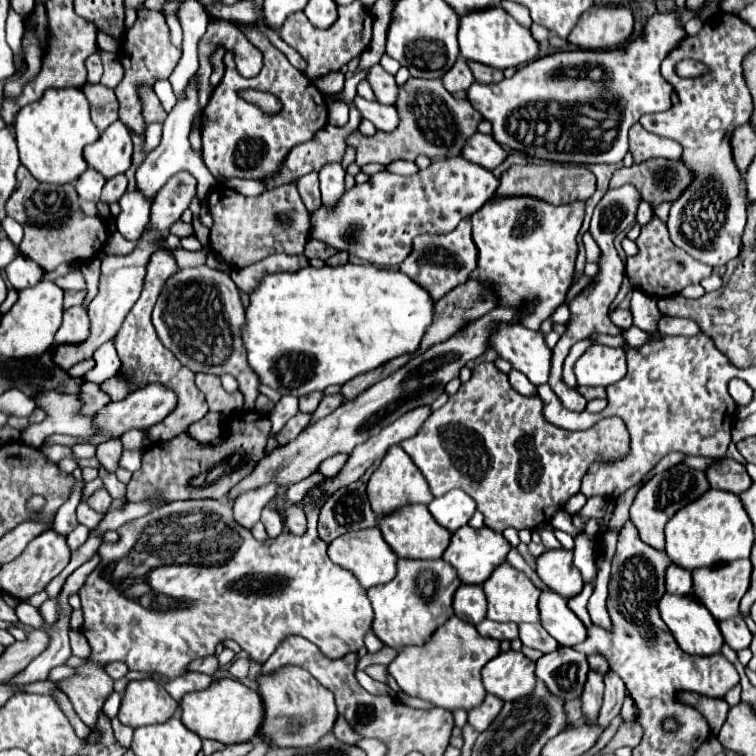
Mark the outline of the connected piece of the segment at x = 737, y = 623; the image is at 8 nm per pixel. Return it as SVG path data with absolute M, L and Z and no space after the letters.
M732 617L732 619L722 621L720 629L722 629L722 635L726 639L726 645L730 645L734 651L750 647L752 633L750 633L750 629L742 617Z

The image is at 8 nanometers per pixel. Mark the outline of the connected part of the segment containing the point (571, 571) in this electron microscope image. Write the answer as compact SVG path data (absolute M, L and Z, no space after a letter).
M548 549L536 559L536 573L558 595L570 599L582 591L584 579L580 569L572 563L572 551Z

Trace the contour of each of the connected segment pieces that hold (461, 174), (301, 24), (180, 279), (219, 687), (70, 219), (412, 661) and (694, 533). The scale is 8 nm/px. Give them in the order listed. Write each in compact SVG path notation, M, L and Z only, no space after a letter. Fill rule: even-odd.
M462 157L434 161L428 169L408 177L394 175L384 169L380 173L374 173L366 183L346 189L338 199L338 205L334 205L334 209L330 209L328 205L320 205L316 211L312 211L310 237L334 247L336 251L346 251L348 255L354 255L366 263L378 267L398 267L410 255L414 237L422 233L446 235L454 231L462 219L472 217L494 195L496 187L498 187L498 179L488 169L468 163Z
M354 1L346 7L338 7L338 19L330 29L314 29L314 25L310 25L308 17L302 11L298 11L298 13L288 15L288 19L284 21L284 25L280 29L280 37L302 55L302 59L306 61L304 73L308 79L314 81L332 71L340 71L340 67L344 63L348 63L352 57L360 55L370 45L372 15L368 13L366 7L362 7L360 1Z
M206 265L178 269L178 273L166 281L154 305L152 323L162 345L170 349L190 371L212 373L218 377L224 373L234 375L244 395L244 411L254 411L260 381L246 361L246 351L240 337L240 327L244 325L244 305L234 281L228 275Z
M218 677L210 683L210 689L188 693L182 703L182 721L202 739L220 741L224 745L254 741L264 721L264 701L260 693L252 691L244 683L232 677Z
M20 167L16 173L16 189L10 195L10 201L6 201L6 215L14 217L24 227L24 239L20 243L22 253L36 261L44 271L54 271L62 263L88 263L100 253L108 243L108 229L100 217L88 217L78 205L78 193L74 185L46 185L38 183L26 167Z
M450 617L434 631L424 647L404 647L390 663L388 673L396 679L398 687L414 697L420 697L434 707L470 711L486 699L486 689L480 679L480 669L500 653L500 641L482 637L474 625Z
M710 489L694 503L680 509L666 525L666 553L670 559L684 569L714 567L718 563L730 563L736 559L750 557L754 545L754 529L750 517L738 495L728 491Z

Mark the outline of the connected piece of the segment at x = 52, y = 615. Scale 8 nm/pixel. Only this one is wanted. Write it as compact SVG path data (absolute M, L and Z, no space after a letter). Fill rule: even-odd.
M54 599L44 601L44 605L40 607L40 613L42 613L42 619L46 621L46 625L52 625L58 619L58 603Z

